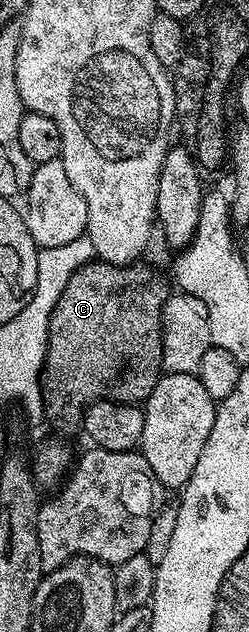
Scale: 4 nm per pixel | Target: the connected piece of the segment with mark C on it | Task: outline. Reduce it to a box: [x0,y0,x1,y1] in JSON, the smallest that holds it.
[41,261,171,435]

